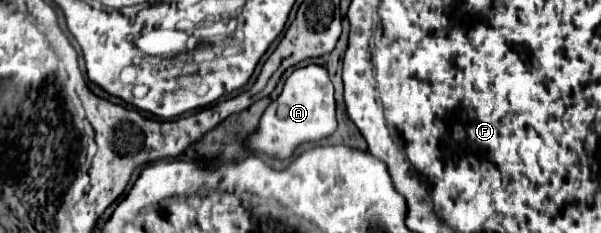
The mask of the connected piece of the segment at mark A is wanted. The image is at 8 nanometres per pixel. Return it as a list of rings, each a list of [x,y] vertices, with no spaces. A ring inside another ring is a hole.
[[[309,65],[293,71],[285,81],[281,95],[267,107],[261,117],[259,131],[249,137],[249,147],[253,151],[261,151],[279,159],[285,159],[293,153],[293,149],[303,141],[319,141],[321,137],[329,137],[337,129],[335,119],[335,97],[333,83],[325,67]]]

